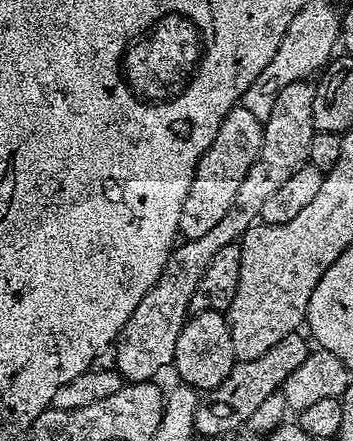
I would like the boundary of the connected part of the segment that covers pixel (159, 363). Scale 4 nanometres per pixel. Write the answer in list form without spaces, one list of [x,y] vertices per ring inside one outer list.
[[[310,81],[285,84],[285,88],[277,92],[273,108],[263,123],[261,152],[253,168],[245,172],[245,180],[241,180],[237,196],[233,196],[229,212],[225,212],[225,216],[221,216],[220,222],[210,232],[205,232],[205,236],[189,238],[176,245],[157,284],[145,292],[141,304],[137,304],[133,316],[125,320],[125,328],[121,328],[119,337],[114,339],[113,366],[123,380],[128,383],[149,382],[158,379],[158,374],[174,363],[177,336],[181,336],[181,328],[189,317],[189,300],[193,300],[193,292],[197,292],[197,284],[201,284],[201,276],[205,276],[209,260],[213,260],[225,244],[239,242],[244,232],[260,221],[261,208],[265,208],[269,196],[273,196],[273,192],[277,192],[277,188],[281,188],[281,184],[285,184],[297,168],[308,165],[309,148],[317,132],[313,124],[314,95],[315,88]]]

